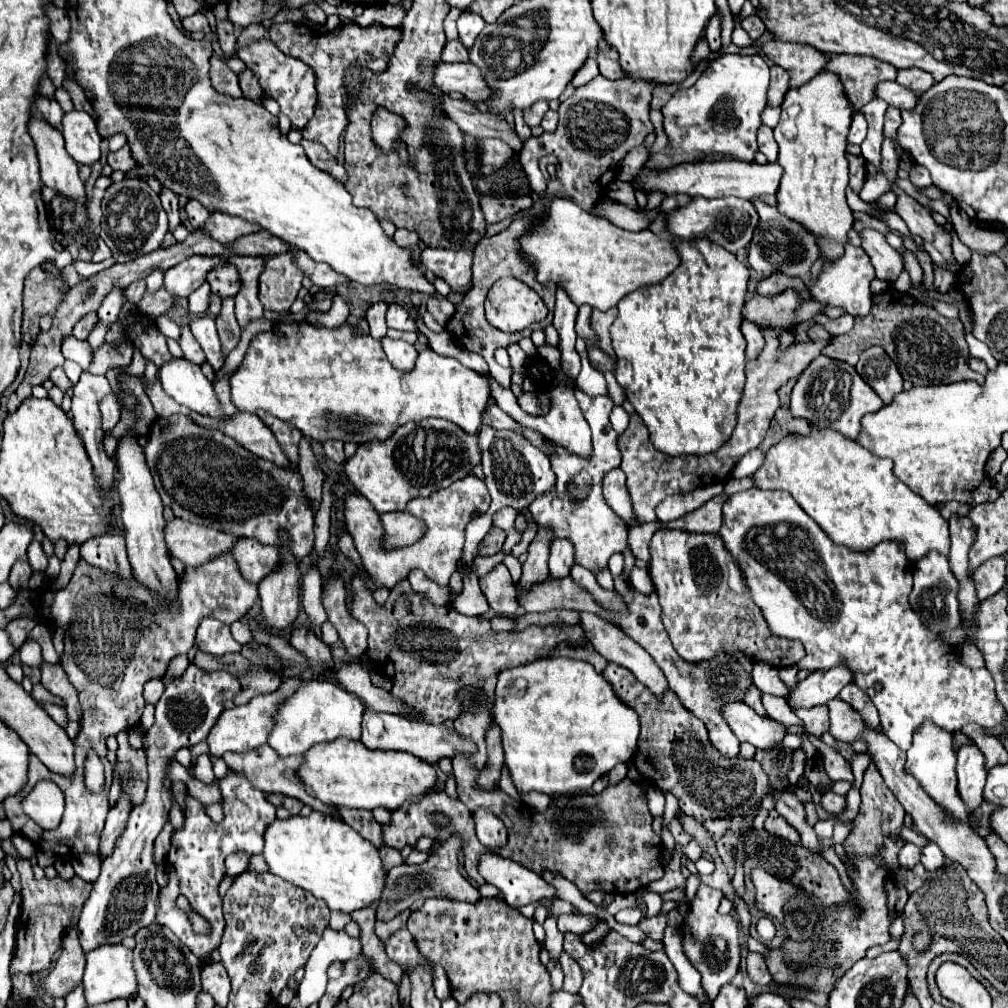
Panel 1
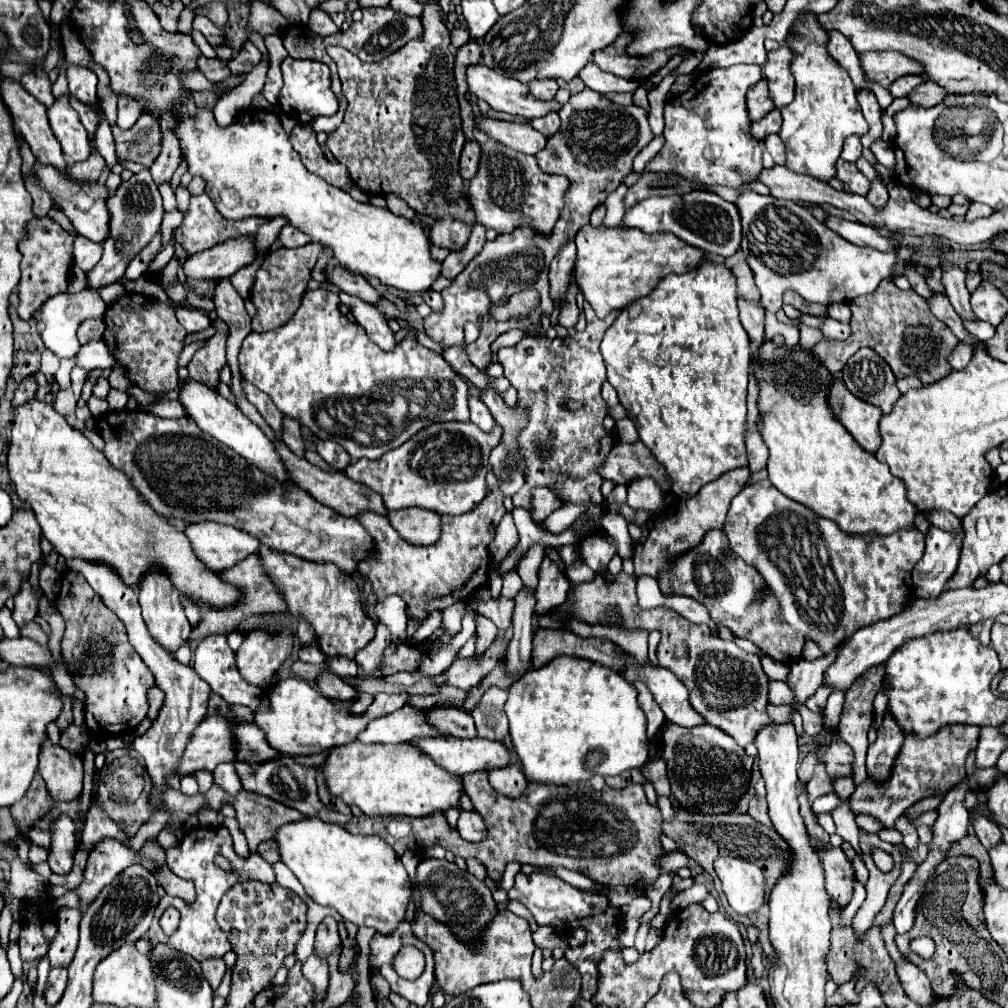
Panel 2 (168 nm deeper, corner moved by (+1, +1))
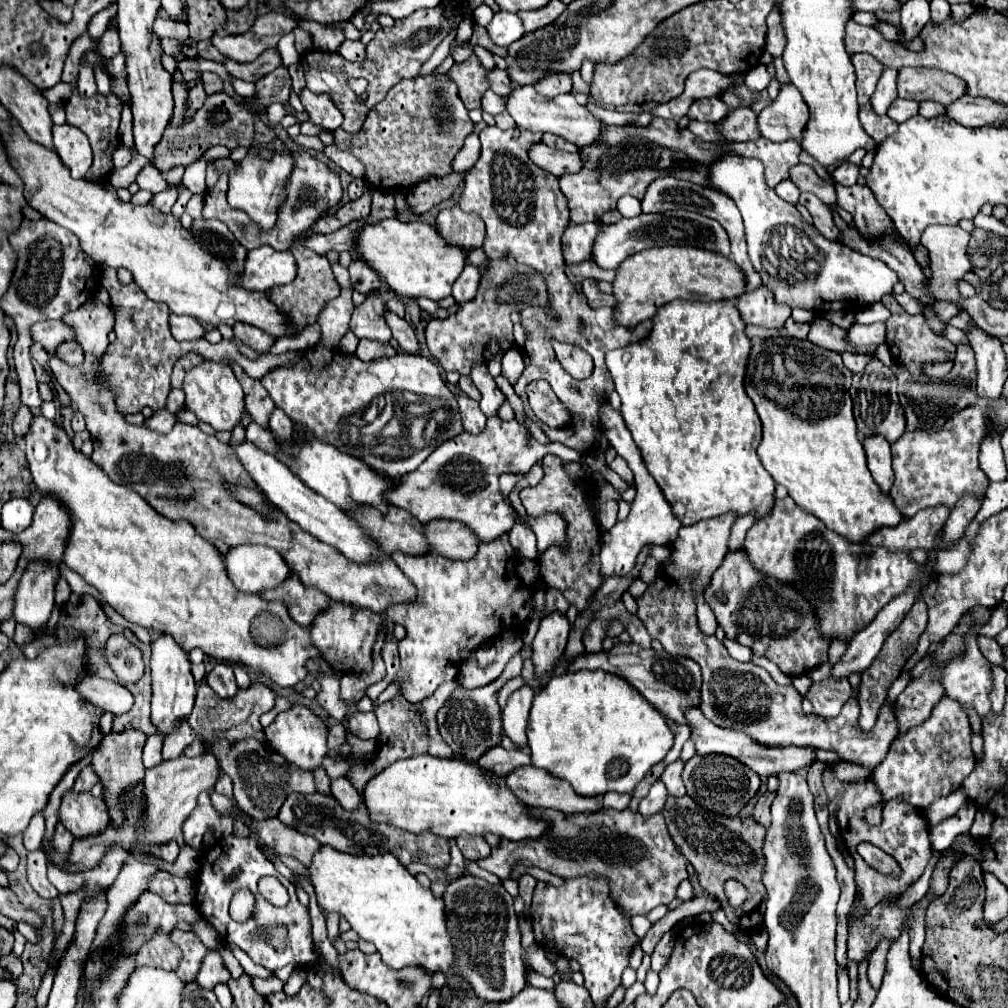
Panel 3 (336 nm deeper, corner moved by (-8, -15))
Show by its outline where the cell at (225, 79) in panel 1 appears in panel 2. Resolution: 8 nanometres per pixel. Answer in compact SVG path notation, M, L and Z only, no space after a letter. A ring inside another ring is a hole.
M199 56L199 70L211 82L223 82L231 74L227 62L223 62L219 58L205 58L205 56Z

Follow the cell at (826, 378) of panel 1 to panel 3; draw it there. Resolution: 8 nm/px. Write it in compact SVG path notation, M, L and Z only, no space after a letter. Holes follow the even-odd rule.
M870 436L864 440L864 450L868 458L868 470L874 482L884 494L890 494L890 486L894 482L894 472L890 466L890 444L880 436Z

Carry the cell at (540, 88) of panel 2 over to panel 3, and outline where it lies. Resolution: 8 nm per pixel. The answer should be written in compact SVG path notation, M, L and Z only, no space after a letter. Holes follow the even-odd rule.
M544 76L544 80L538 80L534 84L536 92L540 92L542 96L548 96L548 98L554 98L558 94L566 94L572 90L572 76Z

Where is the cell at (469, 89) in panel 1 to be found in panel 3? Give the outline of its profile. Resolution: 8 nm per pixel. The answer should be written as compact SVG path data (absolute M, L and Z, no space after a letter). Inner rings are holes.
M518 86L518 88L514 88L512 96L508 98L506 108L520 128L530 130L530 132L552 132L552 134L562 136L568 142L576 144L578 148L596 144L596 140L600 140L600 134L602 134L602 120L598 116L594 116L586 106L578 104L574 94L546 98L546 96L540 96L534 90L534 86Z

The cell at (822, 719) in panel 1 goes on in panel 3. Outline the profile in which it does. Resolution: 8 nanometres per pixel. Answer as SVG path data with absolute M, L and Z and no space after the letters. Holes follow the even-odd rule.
M826 678L822 682L814 682L806 698L812 702L814 712L824 718L834 718L840 714L844 702L852 696L852 688L848 684L848 678L844 680L832 680Z

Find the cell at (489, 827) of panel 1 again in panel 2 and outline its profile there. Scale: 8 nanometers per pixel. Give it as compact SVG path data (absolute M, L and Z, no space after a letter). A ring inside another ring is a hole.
M463 810L461 812L461 818L457 822L457 830L469 842L481 842L487 836L483 816L479 816L479 812L475 812L475 810L471 810L471 812Z

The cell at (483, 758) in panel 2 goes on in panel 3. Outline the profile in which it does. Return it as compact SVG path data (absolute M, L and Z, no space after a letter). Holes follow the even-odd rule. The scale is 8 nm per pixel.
M528 766L512 772L510 776L506 776L506 786L512 788L516 798L520 798L526 806L552 808L564 814L602 810L600 798L576 794L568 782L556 780L556 776L544 772L542 768Z

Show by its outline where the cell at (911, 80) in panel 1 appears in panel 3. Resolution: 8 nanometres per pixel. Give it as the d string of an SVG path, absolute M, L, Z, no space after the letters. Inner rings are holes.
M896 98L896 100L890 104L890 108L888 108L888 116L890 116L894 122L898 122L898 124L902 124L904 120L908 120L908 118L912 118L912 116L916 116L916 114L918 114L918 102L914 102L914 100Z

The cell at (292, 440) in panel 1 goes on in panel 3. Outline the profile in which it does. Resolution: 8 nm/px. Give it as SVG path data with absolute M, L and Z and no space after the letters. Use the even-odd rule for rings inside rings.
M230 364L238 382L244 388L246 394L246 412L254 418L254 422L258 422L260 426L268 426L268 418L274 410L274 402L268 396L266 388L260 384L260 380L250 378L238 364Z

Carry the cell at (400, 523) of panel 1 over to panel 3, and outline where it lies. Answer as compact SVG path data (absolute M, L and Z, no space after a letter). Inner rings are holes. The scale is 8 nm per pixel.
M432 520L426 524L424 534L432 546L432 554L440 554L452 560L470 560L476 556L480 546L478 536L454 520Z

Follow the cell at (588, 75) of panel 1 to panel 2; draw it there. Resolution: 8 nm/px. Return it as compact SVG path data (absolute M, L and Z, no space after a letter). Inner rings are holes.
M589 62L581 72L579 78L585 82L585 86L597 90L597 92L635 92L637 90L637 82L635 80L625 80L613 74L603 72L597 64Z

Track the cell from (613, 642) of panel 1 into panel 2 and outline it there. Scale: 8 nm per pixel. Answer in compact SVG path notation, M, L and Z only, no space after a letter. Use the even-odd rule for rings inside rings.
M627 652L627 672L621 672L627 682L643 680L651 694L655 696L655 702L663 710L665 718L669 722L675 722L679 726L695 726L703 724L705 720L691 708L689 704L689 692L683 682L679 682L671 670L663 666L655 666L651 660L643 668L639 668L639 662L635 662L635 656Z

